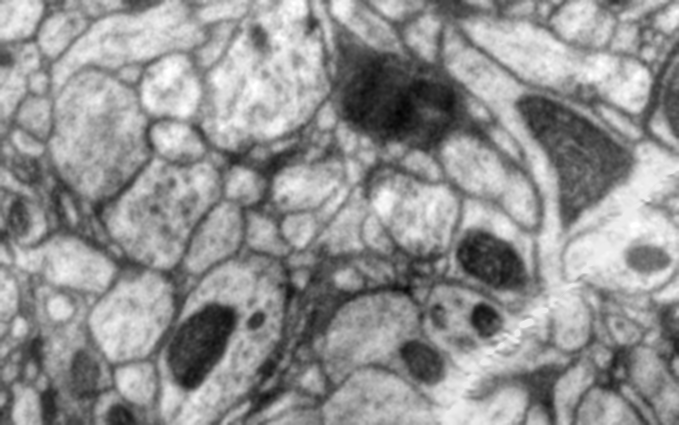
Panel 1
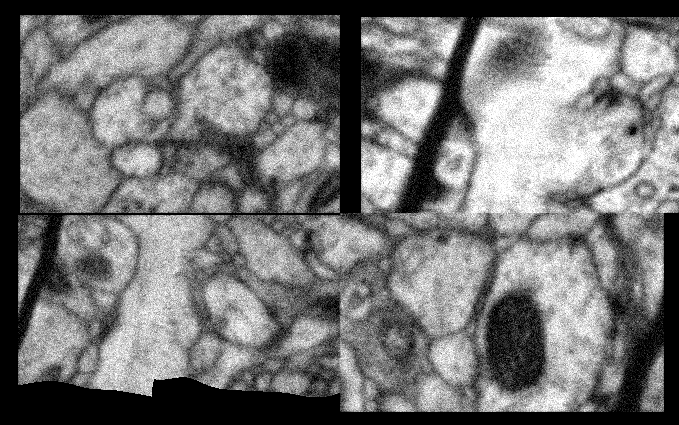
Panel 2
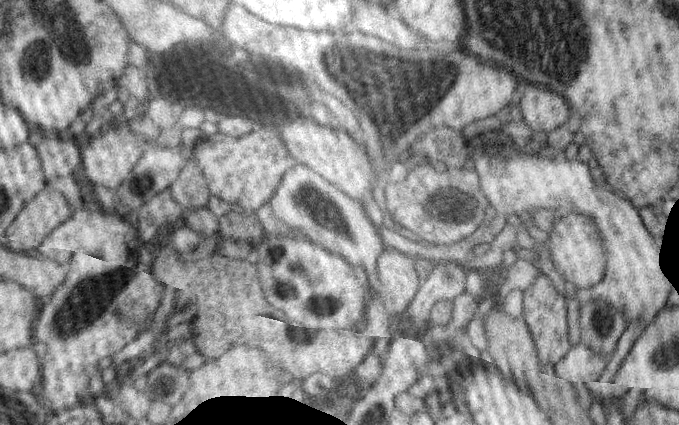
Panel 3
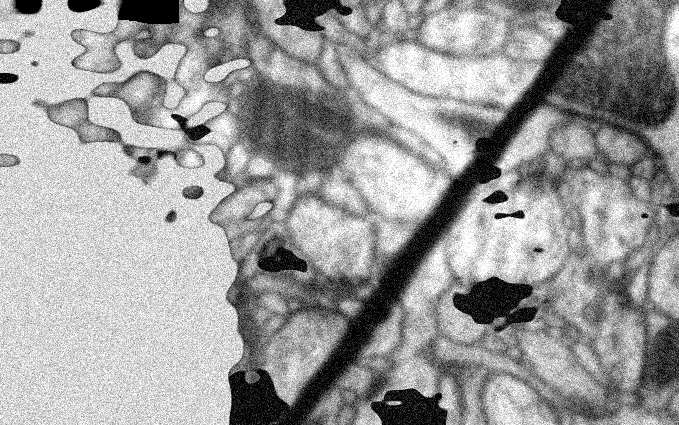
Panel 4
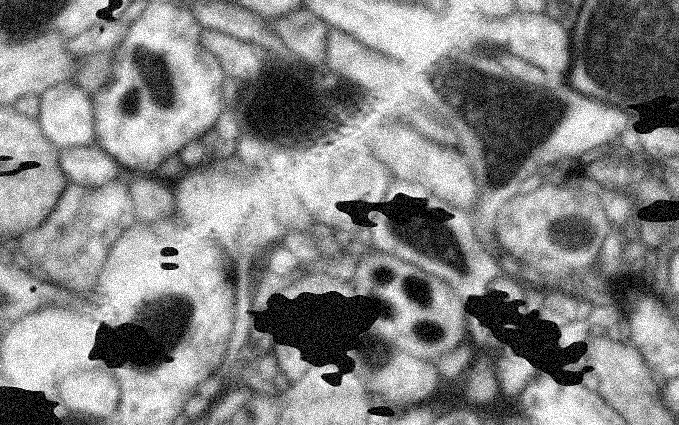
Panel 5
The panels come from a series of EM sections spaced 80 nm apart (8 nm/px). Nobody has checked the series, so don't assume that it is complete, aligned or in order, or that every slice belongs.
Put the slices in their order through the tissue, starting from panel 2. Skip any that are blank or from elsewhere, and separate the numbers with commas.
2, 4, 1, 5, 3

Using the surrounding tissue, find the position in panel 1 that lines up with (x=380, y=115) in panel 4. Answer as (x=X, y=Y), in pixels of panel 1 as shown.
(x=476, y=98)

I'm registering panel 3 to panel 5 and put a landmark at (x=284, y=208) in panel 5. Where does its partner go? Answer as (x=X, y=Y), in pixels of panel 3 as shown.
(x=186, y=186)

